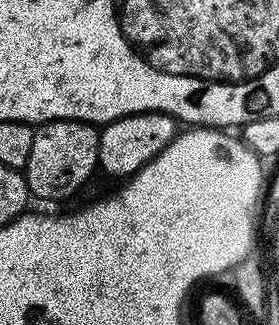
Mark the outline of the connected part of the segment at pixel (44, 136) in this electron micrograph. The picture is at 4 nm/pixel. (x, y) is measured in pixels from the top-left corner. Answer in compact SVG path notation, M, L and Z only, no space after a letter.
M41 122L34 129L30 160L26 160L24 179L29 195L44 202L64 202L72 198L92 178L98 166L100 130L91 122Z

